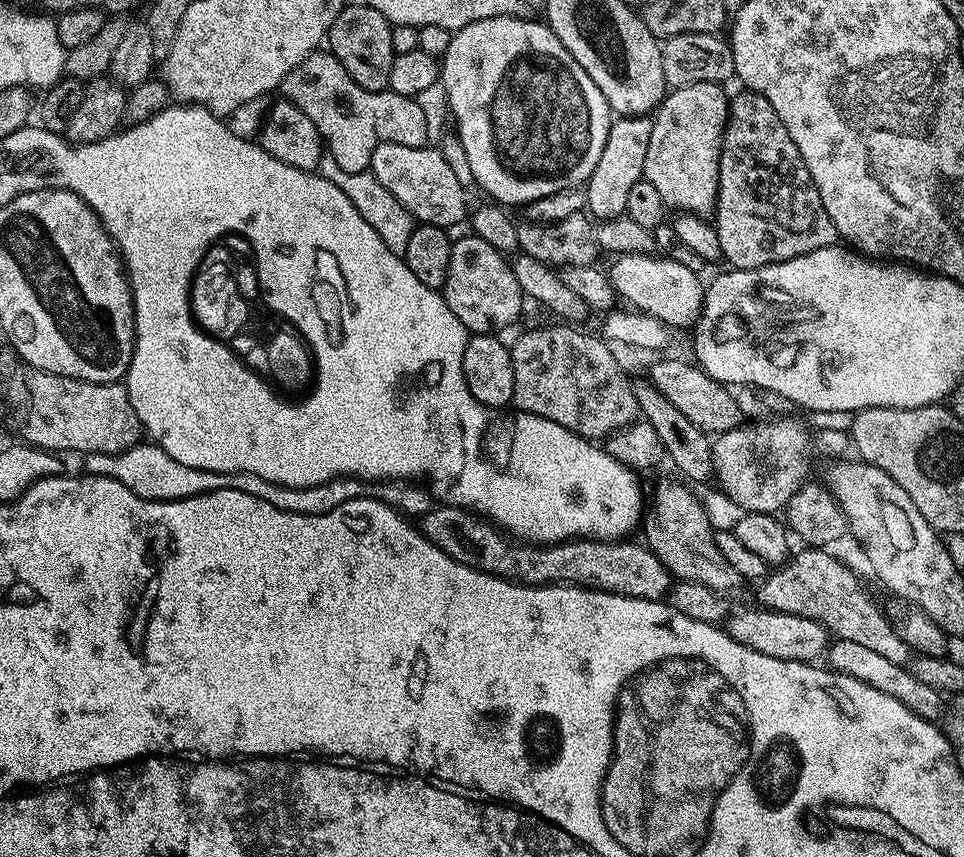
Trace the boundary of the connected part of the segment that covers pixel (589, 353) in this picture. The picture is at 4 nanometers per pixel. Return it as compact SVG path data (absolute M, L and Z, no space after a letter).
M554 322L558 324L548 324L545 328L532 328L529 332L524 332L521 334L520 337L517 338L516 341L511 341L510 347L512 350L512 361L514 362L514 394L512 395L512 404L515 405L517 409L521 412L529 412L530 414L534 414L535 416L541 416L542 418L550 418L550 422L558 422L558 426L566 426L566 430L570 430L574 434L578 434L579 436L585 436L587 440L591 440L593 442L600 442L603 441L611 432L616 432L620 428L625 428L627 424L632 423L633 420L637 419L640 416L640 407L638 406L638 402L634 398L634 390L632 389L632 380L630 376L627 376L626 373L620 369L620 364L616 361L616 356L614 353L611 352L613 349L610 347L609 341L601 338L599 335L591 336L588 332L579 332L578 329L572 328L576 326L569 326L567 323L564 322Z

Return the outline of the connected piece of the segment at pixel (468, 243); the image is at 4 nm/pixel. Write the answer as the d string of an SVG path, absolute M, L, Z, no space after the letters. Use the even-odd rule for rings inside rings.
M471 234L452 240L450 270L446 270L442 295L448 311L472 334L503 333L503 328L510 327L526 305L524 291L518 286L518 278L514 278L514 270L505 253Z

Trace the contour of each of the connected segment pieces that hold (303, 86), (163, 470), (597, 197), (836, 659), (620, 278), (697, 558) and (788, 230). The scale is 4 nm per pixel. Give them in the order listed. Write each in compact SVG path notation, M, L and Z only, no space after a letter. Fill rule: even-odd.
M327 50L311 52L306 59L298 62L298 66L294 66L294 70L290 70L290 74L286 74L286 78L280 83L278 92L283 99L298 106L298 110L302 110L302 114L306 114L310 122L314 122L327 155L347 172L369 171L374 150L378 150L380 144L423 148L429 143L428 120L430 121L430 116L425 105L424 108L420 105L419 99L403 96L391 90L382 92L362 90L362 86L358 86L358 82L354 82L354 78L346 74L342 62L338 62L338 58L334 58Z
M137 442L121 452L89 452L83 460L83 471L87 475L114 478L122 482L126 490L134 490L134 494L147 500L185 500L214 490L242 490L242 494L254 494L254 498L262 498L262 502L270 502L270 506L278 506L278 510L307 516L326 514L342 506L342 502L350 502L359 496L369 496L383 504L390 504L408 518L419 518L430 507L428 489L416 482L369 482L355 478L333 478L318 486L291 488L266 482L254 474L194 470L194 466L182 466L182 462L174 462L166 450L151 442Z
M651 115L621 116L613 119L610 130L606 134L606 146L602 146L602 155L598 158L598 166L594 166L586 182L587 211L597 221L613 220L625 215L630 189L633 188L634 182L644 179L646 150L650 146L650 130L654 130Z
M833 639L826 653L826 664L833 672L858 678L858 682L866 682L866 686L874 686L874 690L882 690L882 694L890 694L890 698L902 702L906 710L914 710L914 714L918 714L923 720L936 722L943 717L946 700L941 692L926 686L926 682L914 678L911 667L881 658L875 650L869 650L859 642Z
M626 252L615 257L612 269L607 269L608 279L612 281L617 297L624 300L625 305L631 306L635 311L644 312L647 316L658 318L669 329L682 328L686 324L691 325L700 316L700 307L704 305L705 281L701 273L689 270L682 266L682 262L674 262L663 254L649 254L646 252Z
M660 480L656 489L650 492L642 517L646 546L677 581L702 582L702 586L710 586L715 592L731 593L731 588L741 587L740 575L726 558L722 558L722 550L718 550L712 524L708 521L708 512L691 492L693 489L676 480Z
M740 90L737 96L733 95L731 97L728 105L728 121L724 127L724 137L722 138L722 146L720 147L718 194L716 195L714 227L718 234L721 257L725 261L728 259L732 263L729 265L736 270L741 268L761 268L767 264L786 262L790 258L805 256L819 248L831 248L838 240L834 222L830 222L830 214L826 214L826 206L822 206L822 198L810 178L810 170L806 170L806 162L802 162L802 154L798 154L798 146L794 146L794 138L790 138L786 126L782 126L782 118L778 118L778 114L774 111L774 106L770 106L770 102L766 102L766 98L762 98L762 94L758 94L757 92Z

